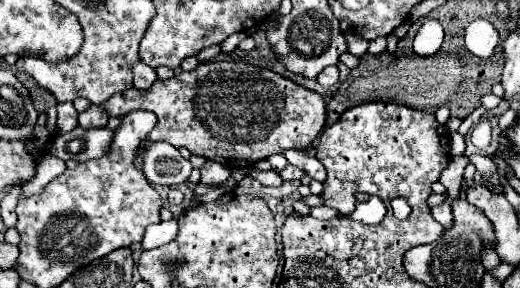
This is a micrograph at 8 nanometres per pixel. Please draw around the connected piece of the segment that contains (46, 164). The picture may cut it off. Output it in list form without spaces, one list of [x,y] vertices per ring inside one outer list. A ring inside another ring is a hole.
[[[44,155],[40,157],[38,161],[38,173],[32,181],[28,183],[22,183],[22,193],[20,193],[20,199],[28,199],[30,195],[34,193],[40,193],[44,189],[46,183],[50,183],[52,179],[56,179],[60,173],[64,173],[66,165],[62,159],[56,159],[52,155]]]

